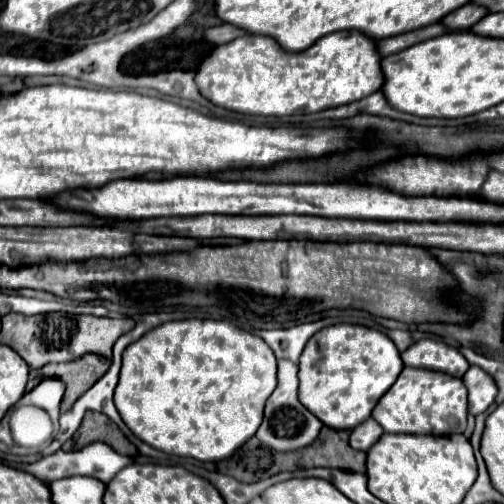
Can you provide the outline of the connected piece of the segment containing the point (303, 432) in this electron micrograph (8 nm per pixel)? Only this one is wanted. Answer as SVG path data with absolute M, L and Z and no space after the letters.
M279 359L277 361L277 387L275 387L275 391L271 393L271 397L265 403L265 417L263 417L261 427L257 429L257 437L271 449L291 451L291 449L307 447L317 439L317 435L319 435L319 431L323 427L323 423L299 403L297 385L299 385L299 381L297 381L297 365L287 363L287 359Z

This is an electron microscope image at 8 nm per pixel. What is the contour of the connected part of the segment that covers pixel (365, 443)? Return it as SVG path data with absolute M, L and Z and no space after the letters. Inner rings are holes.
M367 419L363 421L361 425L357 425L353 431L351 431L351 447L353 449L359 449L359 451L367 451L371 449L371 445L377 443L377 439L383 435L383 429L381 425L375 421L375 419Z

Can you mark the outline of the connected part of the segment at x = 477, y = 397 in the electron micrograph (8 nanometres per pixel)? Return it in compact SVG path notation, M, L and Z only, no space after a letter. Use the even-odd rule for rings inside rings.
M469 367L463 375L465 387L469 389L469 413L479 415L487 411L487 407L497 397L497 385L495 381L481 369L481 367Z

